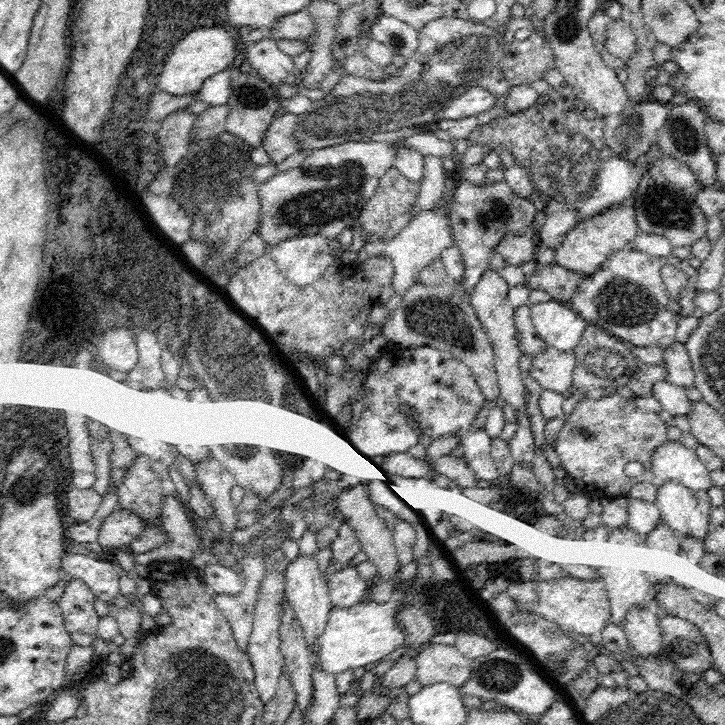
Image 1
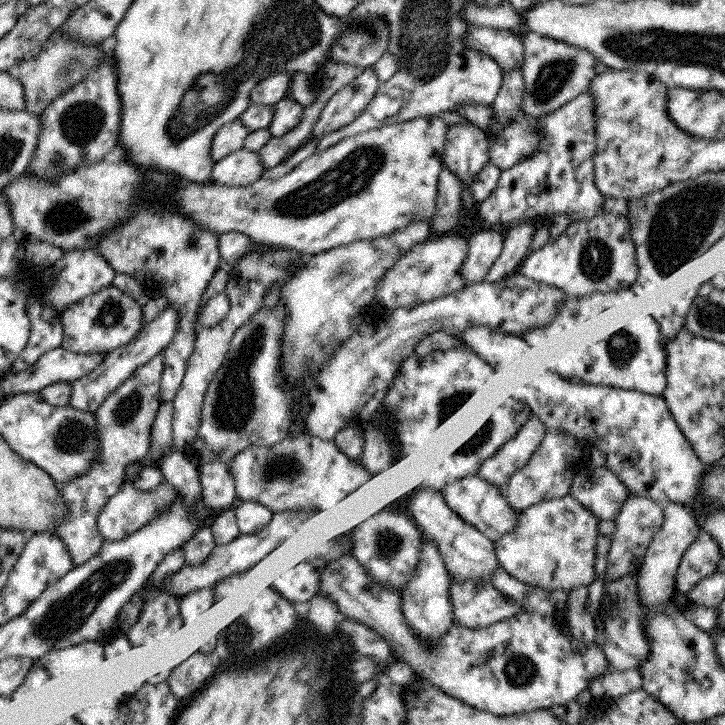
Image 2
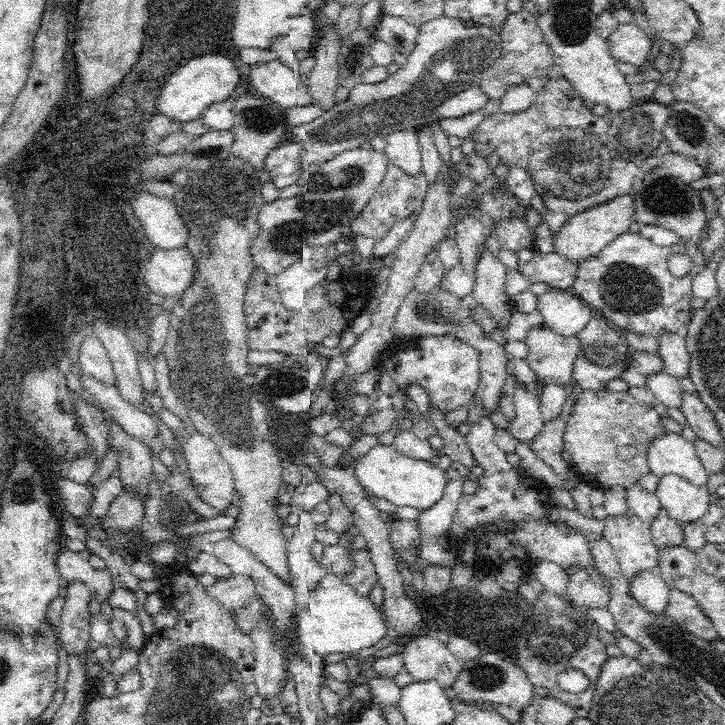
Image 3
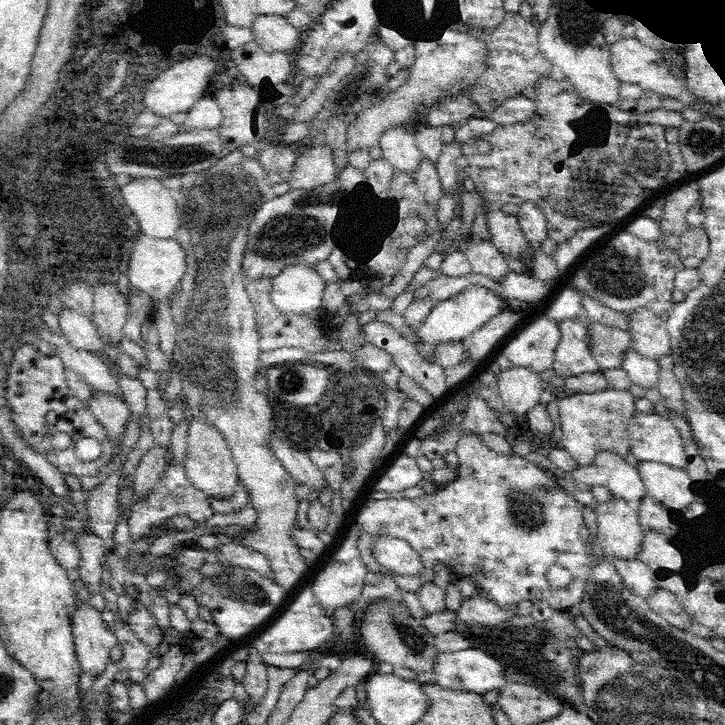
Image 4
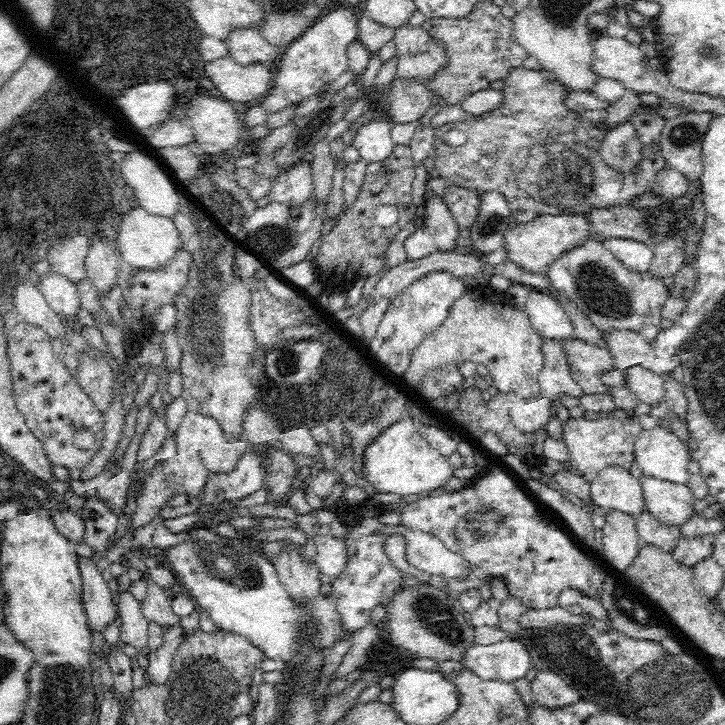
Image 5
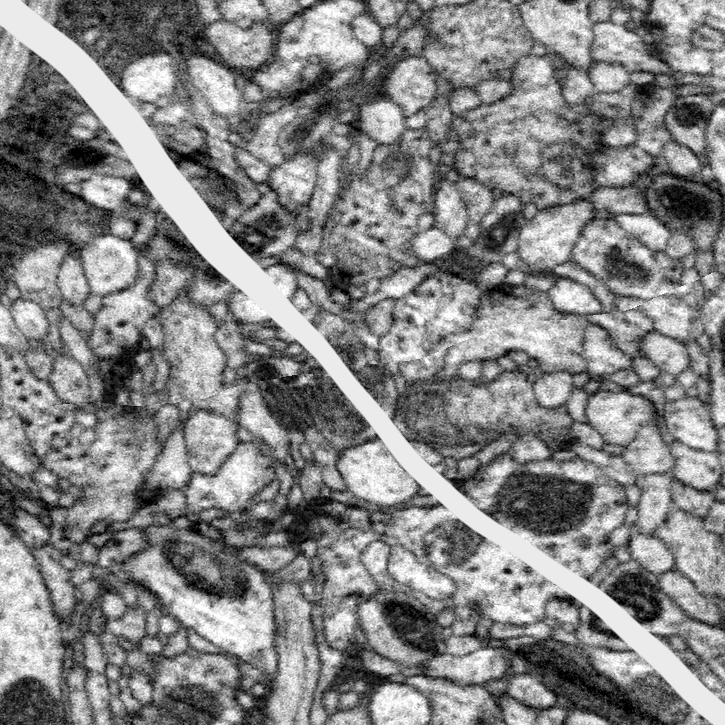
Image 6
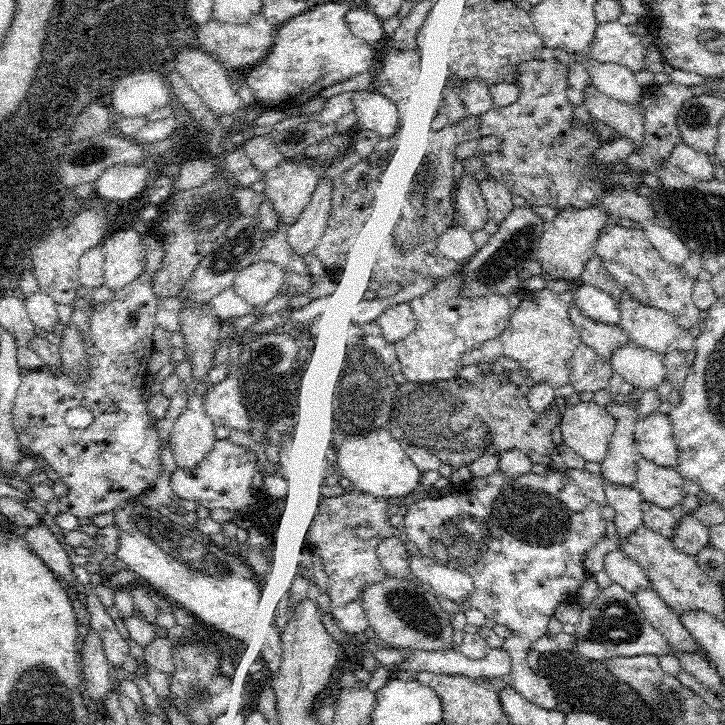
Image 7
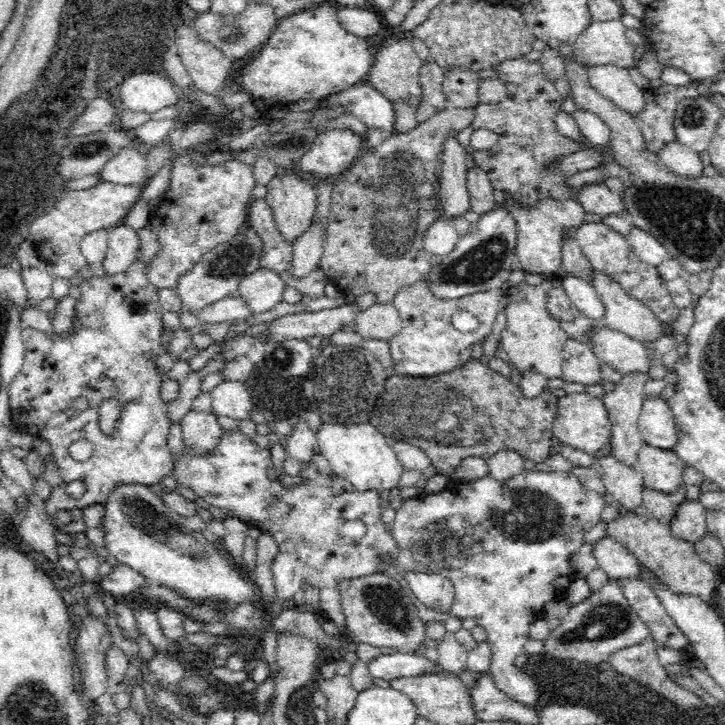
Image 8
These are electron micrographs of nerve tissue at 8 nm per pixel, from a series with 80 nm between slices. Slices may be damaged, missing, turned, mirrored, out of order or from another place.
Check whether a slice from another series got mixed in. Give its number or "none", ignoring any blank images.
2

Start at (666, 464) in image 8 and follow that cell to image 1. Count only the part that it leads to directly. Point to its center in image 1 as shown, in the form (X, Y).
(690, 514)

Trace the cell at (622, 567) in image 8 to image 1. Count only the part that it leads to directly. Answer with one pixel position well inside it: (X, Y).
(643, 630)

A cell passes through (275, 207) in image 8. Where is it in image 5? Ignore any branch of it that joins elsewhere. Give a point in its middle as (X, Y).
(295, 186)

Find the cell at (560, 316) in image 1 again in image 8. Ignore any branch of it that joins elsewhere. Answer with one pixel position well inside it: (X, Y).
(585, 299)

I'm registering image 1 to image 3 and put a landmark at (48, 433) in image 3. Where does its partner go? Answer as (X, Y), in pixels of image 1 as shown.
(47, 443)

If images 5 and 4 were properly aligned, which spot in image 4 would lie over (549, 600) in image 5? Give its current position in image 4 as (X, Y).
(515, 607)

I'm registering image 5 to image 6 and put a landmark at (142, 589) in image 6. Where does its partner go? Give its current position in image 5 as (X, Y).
(162, 575)

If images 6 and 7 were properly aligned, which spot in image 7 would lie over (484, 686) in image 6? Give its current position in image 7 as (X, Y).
(497, 689)

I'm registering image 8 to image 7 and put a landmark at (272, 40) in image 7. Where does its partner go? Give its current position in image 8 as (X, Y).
(272, 39)

